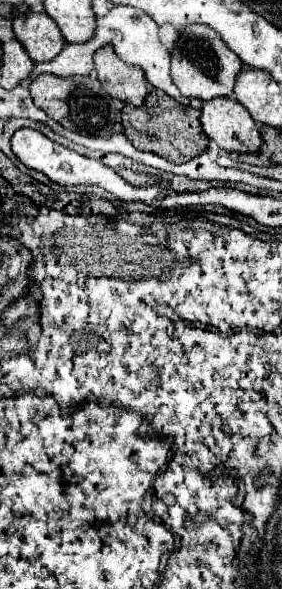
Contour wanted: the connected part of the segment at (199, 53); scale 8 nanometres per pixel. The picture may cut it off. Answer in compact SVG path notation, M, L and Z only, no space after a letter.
M201 23L183 27L171 51L171 77L183 97L197 97L203 101L209 101L213 97L227 97L229 93L233 93L235 77L241 67L241 59L225 45L219 33Z

